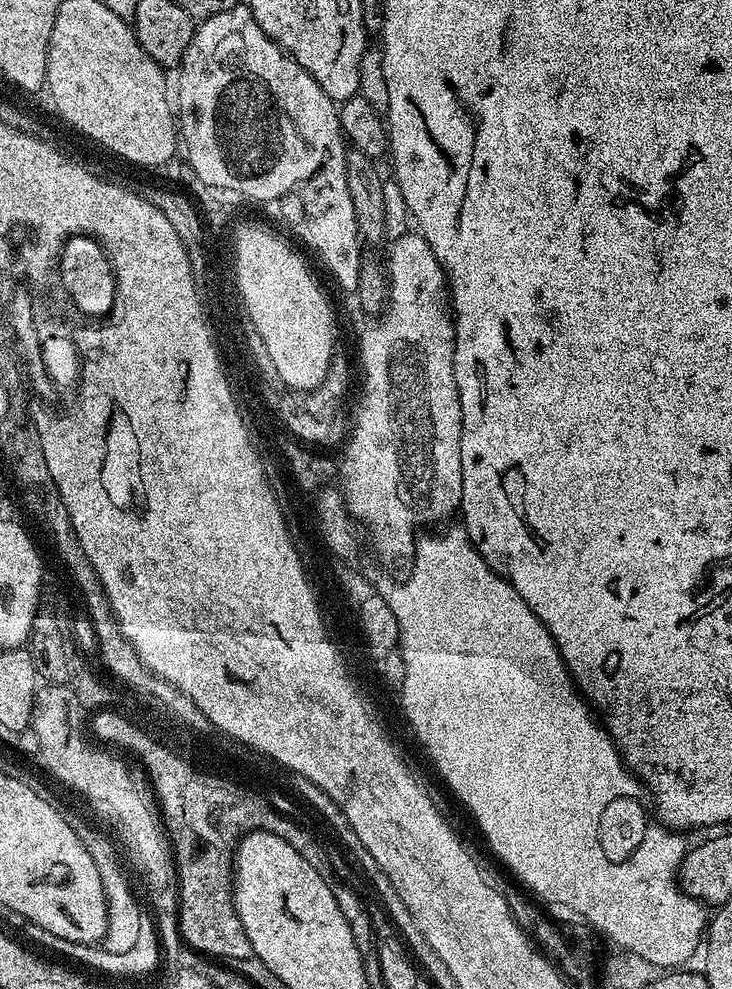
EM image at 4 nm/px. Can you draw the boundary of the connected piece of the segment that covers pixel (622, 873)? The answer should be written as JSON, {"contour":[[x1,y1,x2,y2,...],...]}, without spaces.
{"contour":[[456,526,445,536,428,536,425,540,423,537,417,543,416,555,411,564,412,573,409,574,408,580,394,585,393,588,383,589,382,592,390,610,397,616,400,631,398,651,406,666,404,682,398,689,398,695,404,703,404,716,408,719,413,734,428,751,428,756,432,759,433,766,440,771,441,778,452,787,453,794,472,811,477,826,484,831,489,846,493,848,495,859,498,861,504,856,499,863,505,869,509,868,521,880,520,884,525,889,536,888,536,892,544,892,548,900,564,900,564,904,572,904,575,908,580,908,580,912,588,912,588,916,592,916,592,920,600,924,600,933,605,937,609,936,616,943,614,945,617,949,641,955,647,962,656,964,661,970,676,970,687,965,684,963,695,954,696,947,697,952,701,947,710,923,709,909,693,896,687,896,682,892,678,883,680,863,688,853,689,841,684,841,679,831,663,826,652,826,629,860,617,864,610,862,610,859,602,854,602,847,596,848,596,844,592,844,592,820,596,820,596,812,602,812,619,796,635,797,638,792,636,791,638,781,624,763,624,758,616,749,612,737,594,719,593,709,586,703,585,697,578,694,572,675,564,665,562,654,544,623,536,617,534,610,530,610,530,606,526,606,526,602,518,594,518,590,514,590,511,582,502,579,494,570,490,570,490,566,486,566,476,547,468,541,468,535,464,533,463,527]]}

